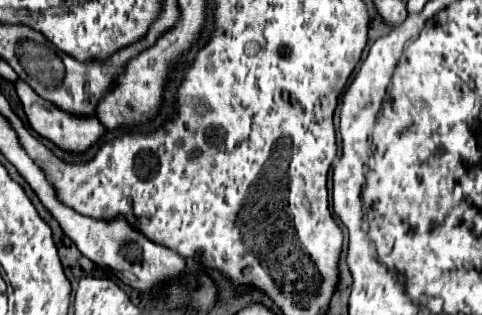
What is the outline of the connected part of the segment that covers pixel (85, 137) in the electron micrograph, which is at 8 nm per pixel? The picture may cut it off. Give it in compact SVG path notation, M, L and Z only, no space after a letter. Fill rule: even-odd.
M16 81L16 91L18 91L18 97L24 105L24 113L28 117L28 123L30 127L44 139L52 141L58 149L66 151L66 153L72 153L72 155L84 155L92 145L96 145L104 135L106 135L106 129L104 125L96 119L96 117L72 117L64 111L60 111L58 107L54 107L52 103L44 101L42 97L36 95L36 91L24 83L24 81Z

